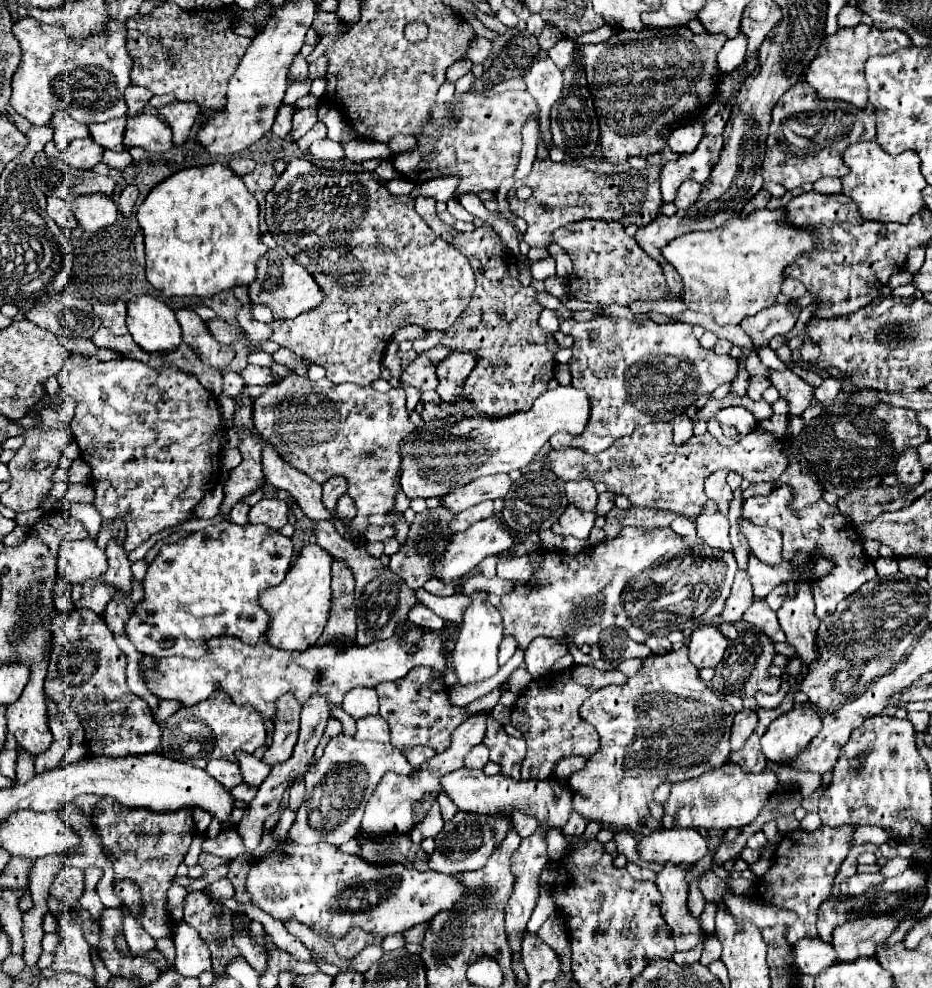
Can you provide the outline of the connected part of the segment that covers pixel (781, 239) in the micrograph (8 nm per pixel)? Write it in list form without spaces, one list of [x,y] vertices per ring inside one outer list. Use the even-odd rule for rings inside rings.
[[[761,209],[745,219],[731,217],[721,229],[685,233],[663,247],[661,253],[683,279],[683,303],[687,309],[711,315],[717,325],[733,325],[763,311],[763,307],[775,305],[785,281],[783,269],[795,257],[813,249],[813,229],[789,225],[783,209]]]

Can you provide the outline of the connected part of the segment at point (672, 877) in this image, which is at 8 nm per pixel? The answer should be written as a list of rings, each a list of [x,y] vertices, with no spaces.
[[[675,863],[663,865],[663,869],[657,873],[655,885],[663,895],[661,913],[673,929],[677,951],[693,949],[699,941],[705,939],[705,931],[701,927],[701,921],[691,917],[687,911],[685,869]]]

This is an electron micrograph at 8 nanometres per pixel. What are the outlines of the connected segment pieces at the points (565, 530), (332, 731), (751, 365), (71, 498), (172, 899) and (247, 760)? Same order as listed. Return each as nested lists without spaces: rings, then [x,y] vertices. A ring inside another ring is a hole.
[[[569,505],[565,513],[559,517],[559,521],[551,527],[551,531],[557,535],[573,535],[577,539],[587,539],[593,523],[595,513],[581,513],[573,505]]]
[[[329,719],[327,729],[325,729],[325,733],[323,733],[323,737],[321,737],[321,741],[319,741],[317,749],[315,749],[315,759],[321,759],[325,745],[327,745],[333,737],[337,737],[337,735],[341,735],[341,723],[339,723],[339,721],[335,721],[335,719]]]
[[[755,351],[749,353],[749,357],[747,357],[747,361],[745,361],[745,369],[747,369],[747,373],[749,373],[751,377],[753,377],[753,375],[763,375],[763,377],[769,375],[769,369],[761,363],[761,359],[759,359],[759,355],[757,355]]]
[[[69,483],[64,499],[67,503],[91,503],[93,487],[89,483]]]
[[[173,883],[171,889],[167,891],[167,909],[169,909],[173,921],[179,921],[181,915],[183,915],[183,901],[185,901],[185,897],[187,897],[185,887],[181,887],[177,883]]]
[[[237,751],[235,757],[237,757],[237,765],[239,765],[239,769],[241,769],[243,781],[245,781],[247,785],[251,785],[251,787],[259,787],[259,785],[265,781],[265,777],[269,775],[269,771],[271,771],[271,767],[269,767],[267,763],[255,759],[255,757],[249,755],[249,753]]]

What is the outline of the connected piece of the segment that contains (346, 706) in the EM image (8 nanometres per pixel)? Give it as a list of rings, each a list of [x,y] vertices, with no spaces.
[[[367,687],[351,689],[347,693],[347,697],[343,699],[343,711],[349,713],[355,721],[359,717],[367,717],[367,715],[379,713],[379,699],[377,699],[375,689],[367,689]]]

